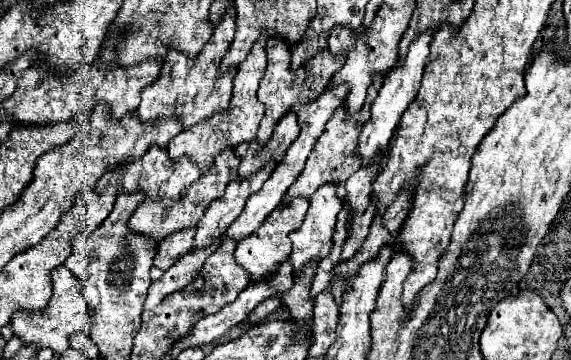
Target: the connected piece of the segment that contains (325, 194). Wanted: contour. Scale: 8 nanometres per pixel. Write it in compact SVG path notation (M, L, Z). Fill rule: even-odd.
M326 184L320 188L310 202L312 204L302 226L290 234L294 244L290 254L294 274L300 274L308 260L322 260L330 254L336 216L342 210L342 200L336 196L336 184Z

